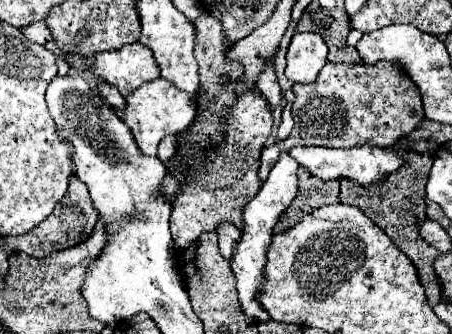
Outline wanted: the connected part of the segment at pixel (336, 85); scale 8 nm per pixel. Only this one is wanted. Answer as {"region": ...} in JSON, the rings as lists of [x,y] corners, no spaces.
{"region":[[[329,62],[327,66],[321,68],[319,76],[311,84],[293,84],[293,132],[287,140],[275,142],[269,148],[263,148],[261,152],[261,168],[259,168],[259,178],[261,182],[267,180],[269,170],[277,162],[281,152],[287,152],[293,146],[303,146],[303,144],[315,144],[315,146],[327,146],[327,148],[353,148],[353,146],[365,146],[365,144],[377,144],[377,146],[393,146],[401,138],[405,138],[409,132],[413,132],[423,120],[423,104],[421,104],[421,94],[413,80],[395,64],[389,62],[379,62],[375,66],[369,64],[333,64]]]}

